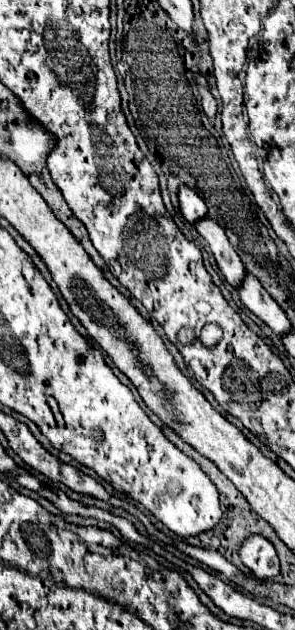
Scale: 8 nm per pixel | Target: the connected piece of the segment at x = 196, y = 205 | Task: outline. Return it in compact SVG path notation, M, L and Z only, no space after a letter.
M187 186L179 188L179 210L189 224L197 224L199 220L203 220L203 216L207 216L205 202L195 194L195 190Z

